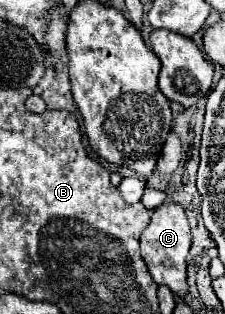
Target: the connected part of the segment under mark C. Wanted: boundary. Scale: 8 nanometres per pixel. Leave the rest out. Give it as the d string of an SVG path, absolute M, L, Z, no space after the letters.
M163 203L153 209L147 229L141 233L141 257L147 263L147 269L159 285L167 285L177 297L187 295L187 263L185 257L191 247L191 229L185 215L185 209L179 203Z

